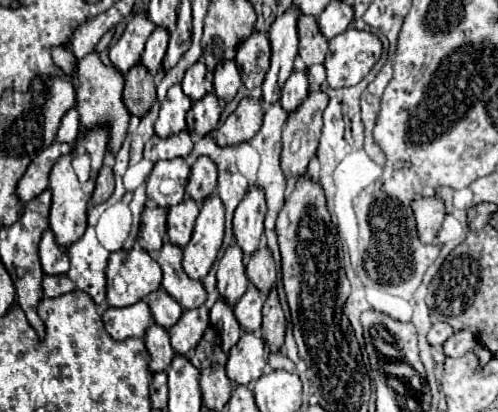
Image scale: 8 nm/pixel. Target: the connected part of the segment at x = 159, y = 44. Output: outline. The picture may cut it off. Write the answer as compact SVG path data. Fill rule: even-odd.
M155 27L155 31L149 35L149 39L145 43L145 51L141 55L141 63L151 71L151 75L157 75L161 71L167 43L169 43L169 31L163 27Z

